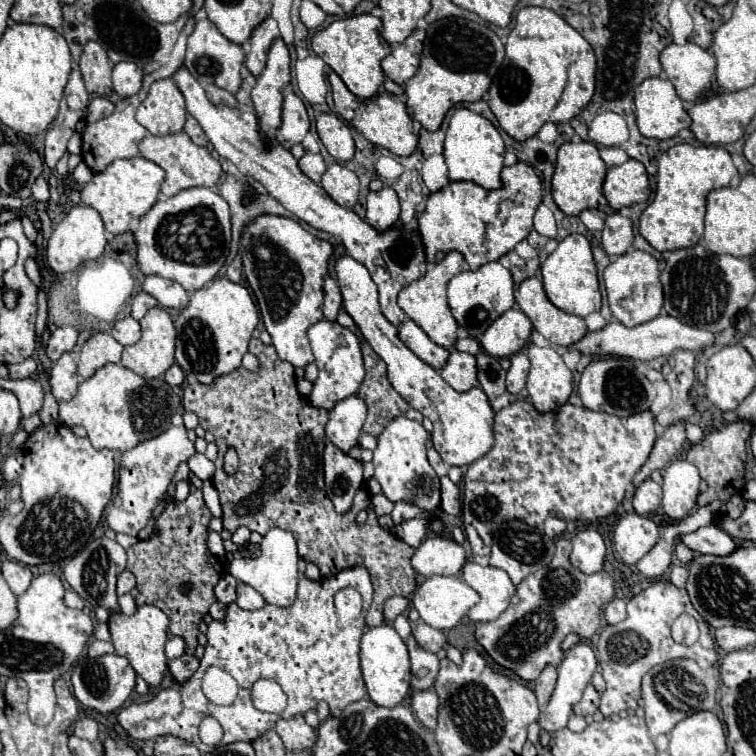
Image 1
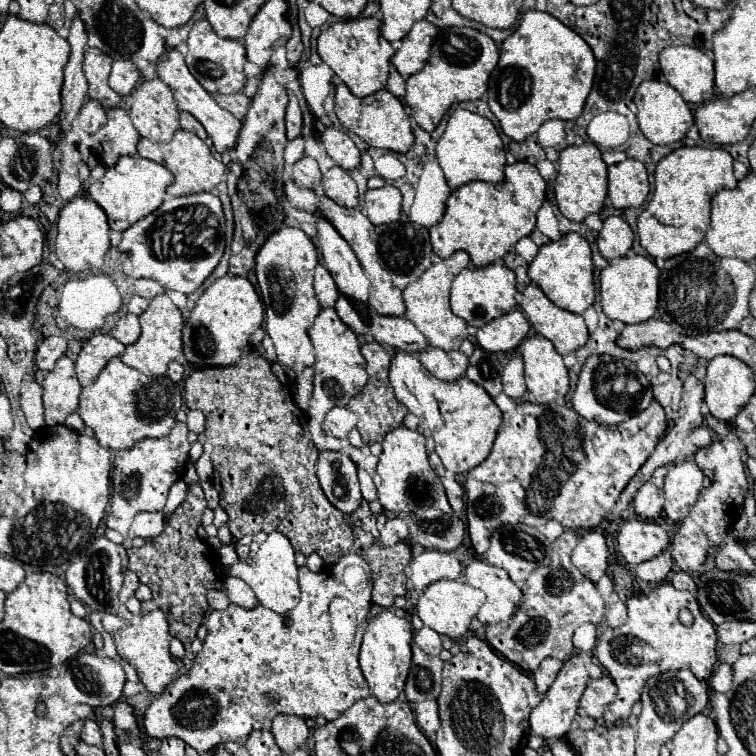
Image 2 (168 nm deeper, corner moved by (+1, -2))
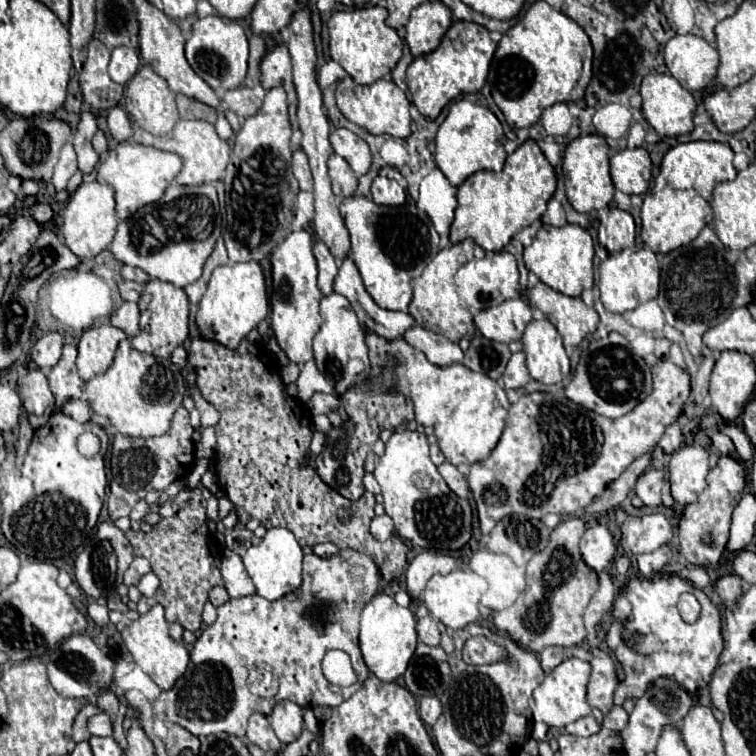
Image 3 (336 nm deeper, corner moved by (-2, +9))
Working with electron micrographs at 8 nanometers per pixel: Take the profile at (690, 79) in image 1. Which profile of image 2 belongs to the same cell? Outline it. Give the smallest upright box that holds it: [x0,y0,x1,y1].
[659,44,713,104]

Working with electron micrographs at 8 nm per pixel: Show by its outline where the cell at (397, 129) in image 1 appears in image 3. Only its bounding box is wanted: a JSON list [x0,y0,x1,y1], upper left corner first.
[336,77,412,139]

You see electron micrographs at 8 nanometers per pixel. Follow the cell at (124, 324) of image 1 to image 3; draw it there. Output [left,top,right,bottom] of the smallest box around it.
[112,303,140,337]

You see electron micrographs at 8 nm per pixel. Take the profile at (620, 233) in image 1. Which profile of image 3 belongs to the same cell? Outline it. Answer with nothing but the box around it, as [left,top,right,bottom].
[600,207,636,251]

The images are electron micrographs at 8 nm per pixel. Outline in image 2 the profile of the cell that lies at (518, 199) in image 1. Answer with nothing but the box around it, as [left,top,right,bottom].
[429,160,545,266]

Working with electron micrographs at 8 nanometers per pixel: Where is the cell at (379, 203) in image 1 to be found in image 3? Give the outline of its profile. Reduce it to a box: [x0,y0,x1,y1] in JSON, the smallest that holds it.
[372,177,406,205]

